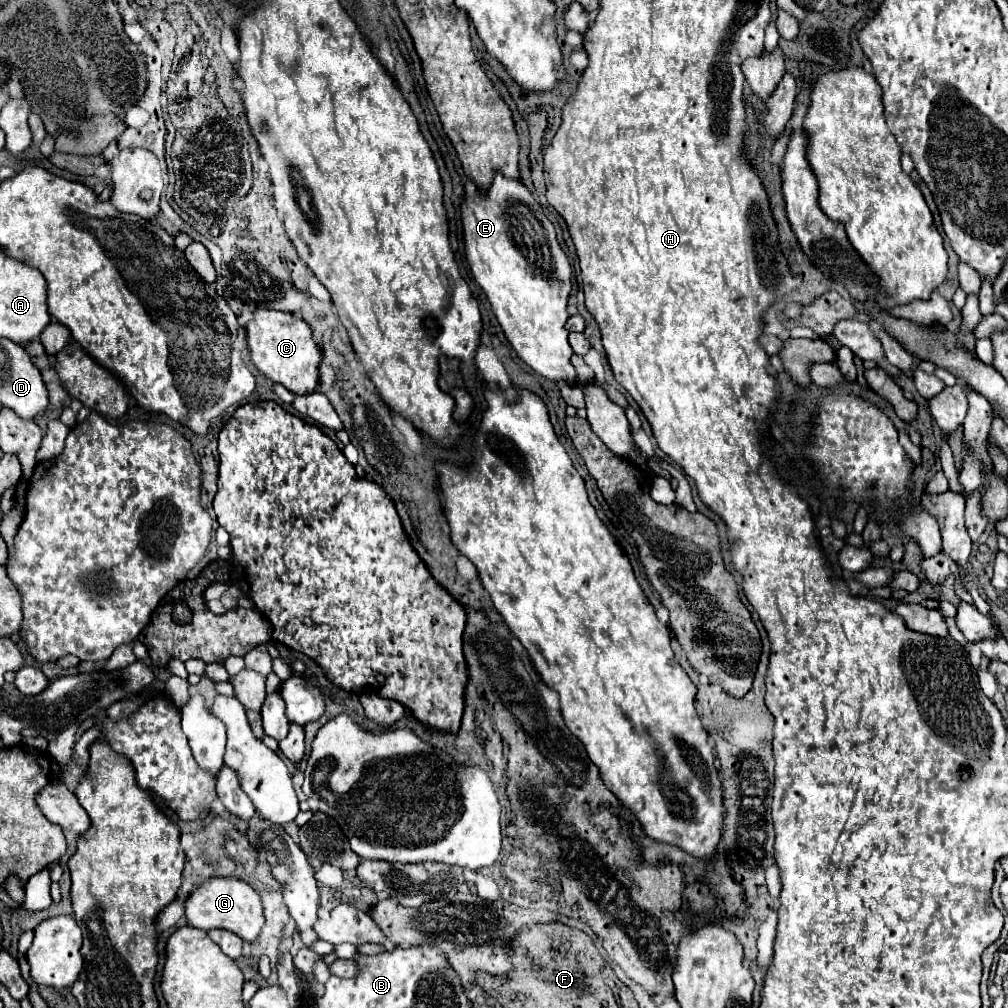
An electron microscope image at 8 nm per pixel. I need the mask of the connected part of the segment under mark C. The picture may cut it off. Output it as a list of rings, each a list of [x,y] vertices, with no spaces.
[[[256,311],[254,319],[246,325],[246,341],[250,349],[250,361],[264,377],[284,385],[296,395],[310,393],[318,385],[320,353],[312,341],[310,327],[302,319],[282,311]]]

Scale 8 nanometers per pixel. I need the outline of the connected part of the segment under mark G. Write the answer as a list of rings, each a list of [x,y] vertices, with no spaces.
[[[212,877],[204,881],[198,889],[194,889],[186,899],[186,919],[188,919],[188,925],[204,931],[216,929],[216,927],[228,929],[240,935],[246,943],[252,943],[264,925],[258,893],[248,883],[238,881],[234,877]]]

